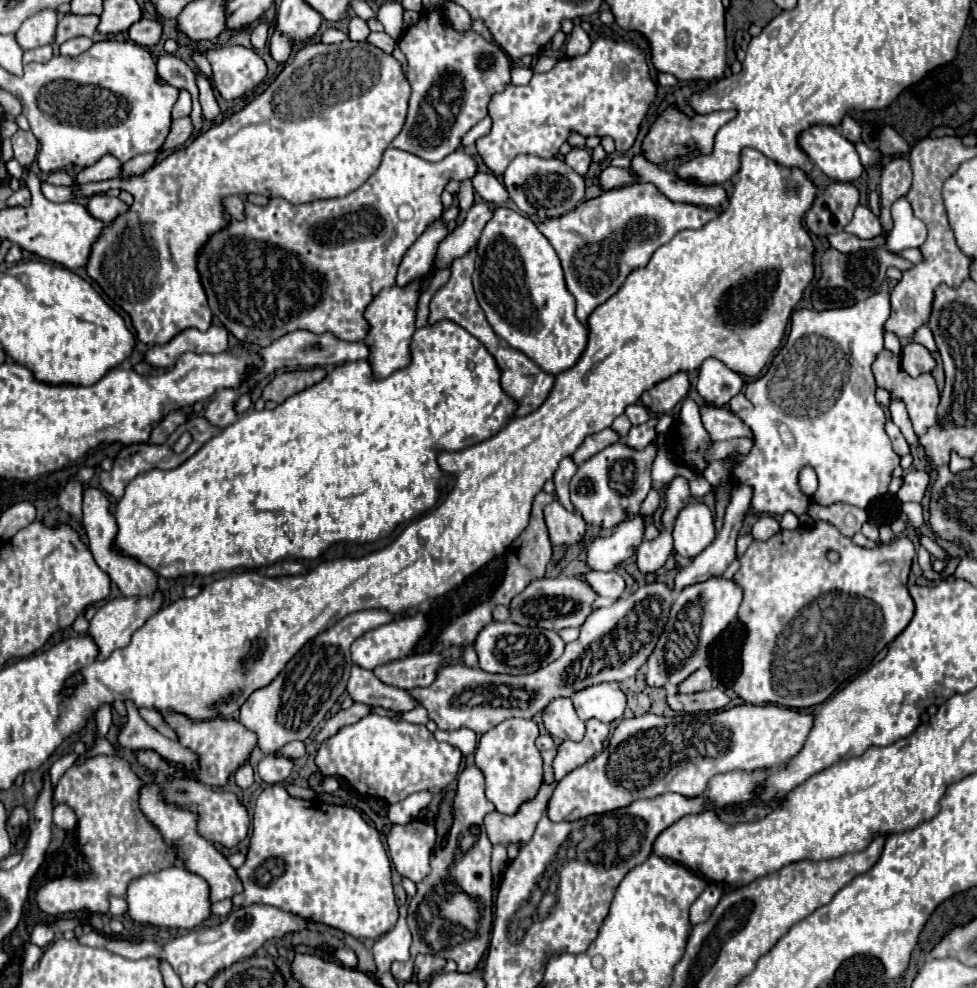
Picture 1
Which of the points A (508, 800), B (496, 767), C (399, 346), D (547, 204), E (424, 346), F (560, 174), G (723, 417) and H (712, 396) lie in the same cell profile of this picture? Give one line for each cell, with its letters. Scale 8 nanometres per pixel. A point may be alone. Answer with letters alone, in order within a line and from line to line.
A B
C
D F
E
G
H

